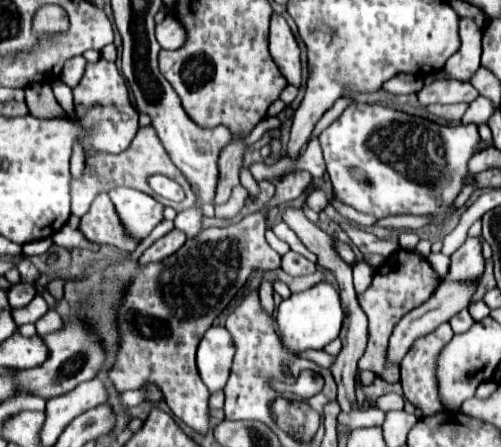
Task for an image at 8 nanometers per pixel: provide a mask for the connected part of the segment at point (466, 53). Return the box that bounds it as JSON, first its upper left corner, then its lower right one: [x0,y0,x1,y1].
[444,18,482,80]

